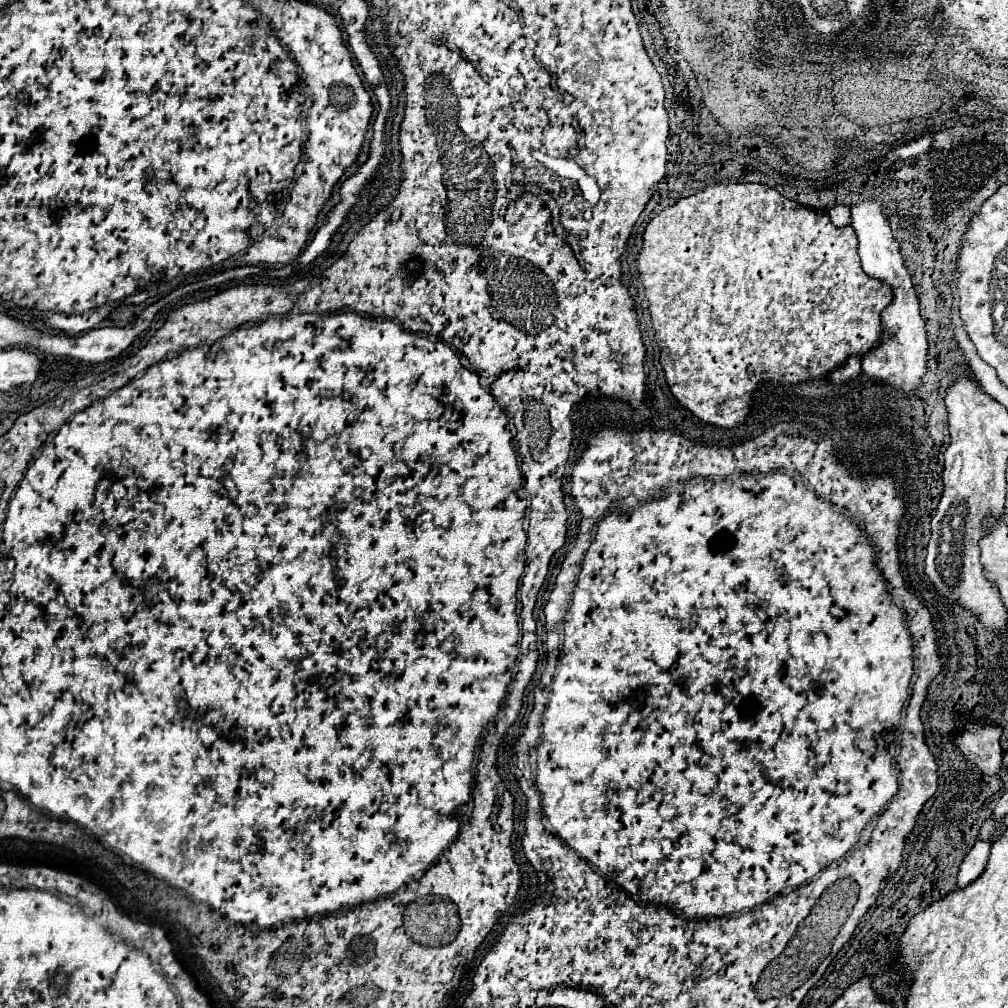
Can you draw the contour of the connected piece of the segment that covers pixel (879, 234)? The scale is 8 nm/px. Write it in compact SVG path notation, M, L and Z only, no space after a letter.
M860 201L856 207L852 207L852 227L858 235L858 255L862 259L864 273L892 287L892 301L882 311L882 341L862 357L862 369L870 377L890 383L896 389L908 393L922 383L928 353L924 321L918 313L918 297L912 287L912 279L904 267L898 243L892 237L888 221L882 217L880 207L874 201Z

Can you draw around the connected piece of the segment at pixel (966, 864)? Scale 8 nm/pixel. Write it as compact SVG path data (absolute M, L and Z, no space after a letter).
M978 841L972 847L972 851L966 855L966 859L960 865L960 873L958 873L958 887L960 889L968 887L970 881L976 881L984 873L988 857L990 857L990 847L992 847L990 841Z

